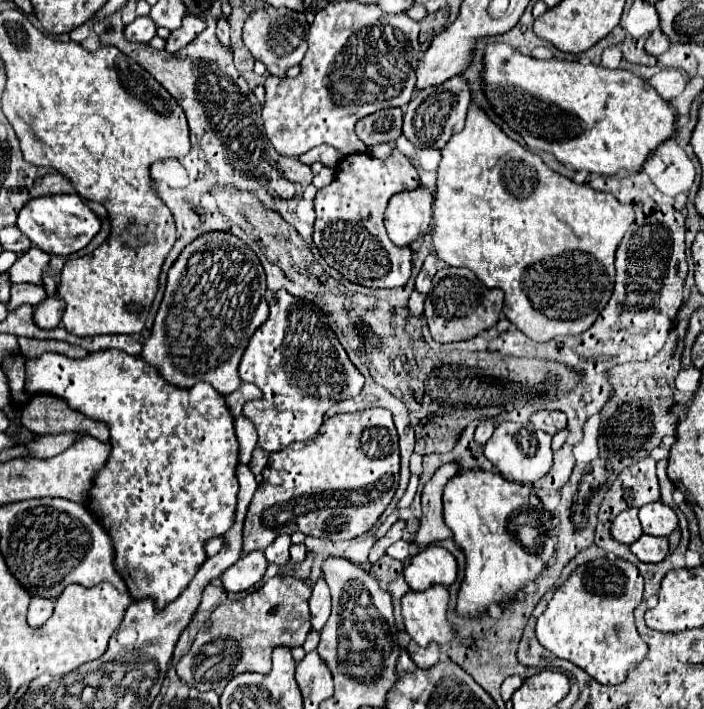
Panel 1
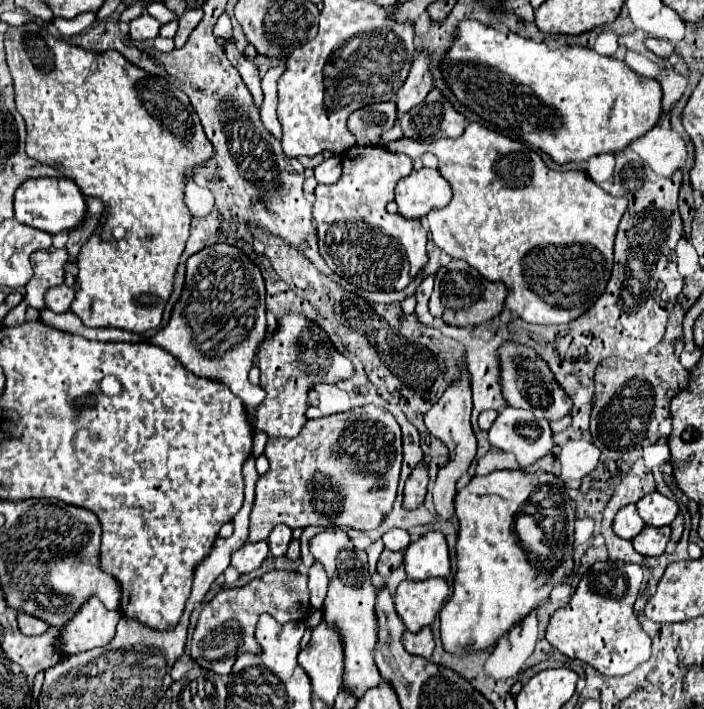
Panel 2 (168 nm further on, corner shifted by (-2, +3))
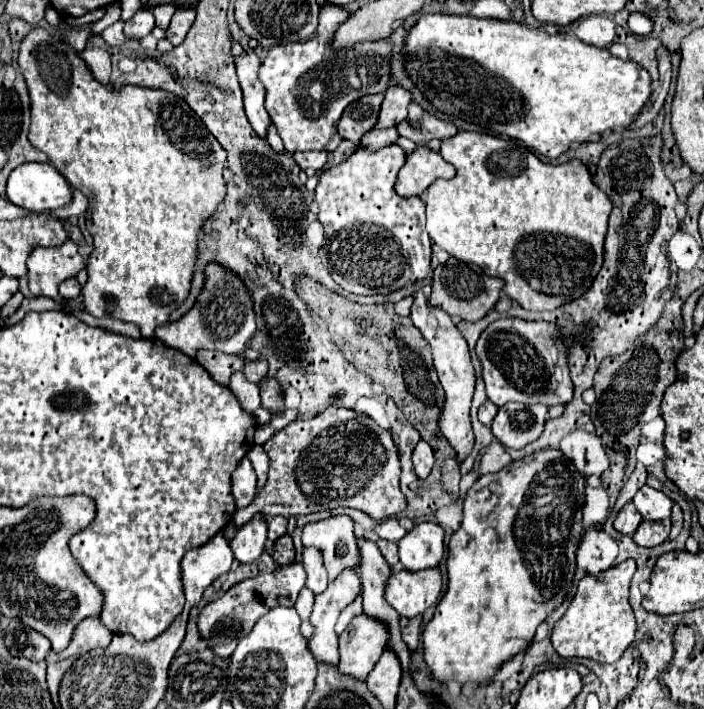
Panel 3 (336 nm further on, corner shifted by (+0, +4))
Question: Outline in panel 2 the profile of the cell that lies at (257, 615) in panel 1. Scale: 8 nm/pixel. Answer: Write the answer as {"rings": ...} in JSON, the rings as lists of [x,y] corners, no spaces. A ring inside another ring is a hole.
{"rings":[[[273,570],[241,588],[221,588],[199,614],[191,640],[191,658],[197,660],[203,668],[215,670],[217,674],[229,674],[239,654],[257,650],[255,624],[263,612],[269,612],[277,616],[281,624],[287,624],[291,620],[303,620],[309,610],[307,576],[299,572]]]}

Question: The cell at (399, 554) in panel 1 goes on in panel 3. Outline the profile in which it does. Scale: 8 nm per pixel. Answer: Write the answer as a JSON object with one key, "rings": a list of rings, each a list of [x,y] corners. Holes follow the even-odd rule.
{"rings":[[[395,517],[387,519],[387,521],[381,521],[375,525],[375,531],[381,539],[385,541],[393,541],[393,543],[399,543],[403,537],[405,537],[405,529],[399,525],[399,521]]]}

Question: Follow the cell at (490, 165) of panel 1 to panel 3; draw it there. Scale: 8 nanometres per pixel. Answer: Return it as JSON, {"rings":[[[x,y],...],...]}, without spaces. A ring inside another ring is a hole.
{"rings":[[[459,131],[455,137],[443,139],[439,153],[457,171],[457,175],[449,181],[445,181],[445,179],[435,181],[429,187],[429,193],[423,195],[423,203],[427,207],[427,233],[441,249],[445,249],[449,255],[457,257],[459,261],[479,265],[489,277],[503,279],[505,281],[505,289],[503,289],[505,295],[513,303],[521,305],[527,311],[553,311],[553,309],[559,309],[565,303],[571,303],[571,301],[575,301],[575,299],[579,299],[581,295],[587,293],[587,289],[595,281],[599,269],[603,267],[603,243],[605,243],[607,223],[609,223],[609,215],[613,211],[613,203],[603,191],[597,189],[591,173],[587,171],[587,167],[579,159],[567,161],[563,165],[545,165],[527,147],[523,147],[515,141],[505,141],[505,139],[499,139],[499,137],[493,137],[493,135],[487,135],[487,133],[477,133],[477,131]]]}

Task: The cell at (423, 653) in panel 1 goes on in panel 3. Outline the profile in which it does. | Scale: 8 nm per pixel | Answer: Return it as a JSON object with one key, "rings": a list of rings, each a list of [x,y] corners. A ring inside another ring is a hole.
{"rings":[[[413,617],[413,619],[401,619],[401,633],[403,633],[403,641],[407,643],[407,647],[411,651],[415,651],[419,647],[419,635],[421,635],[421,617]]]}

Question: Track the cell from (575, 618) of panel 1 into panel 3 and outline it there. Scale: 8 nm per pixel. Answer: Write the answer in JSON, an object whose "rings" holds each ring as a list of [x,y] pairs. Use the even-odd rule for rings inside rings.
{"rings":[[[625,559],[623,563],[603,573],[585,575],[579,581],[577,593],[571,599],[569,609],[551,631],[551,643],[561,657],[585,657],[597,663],[615,663],[621,659],[621,655],[635,641],[637,635],[637,623],[629,605],[629,585],[633,573],[635,561]]]}

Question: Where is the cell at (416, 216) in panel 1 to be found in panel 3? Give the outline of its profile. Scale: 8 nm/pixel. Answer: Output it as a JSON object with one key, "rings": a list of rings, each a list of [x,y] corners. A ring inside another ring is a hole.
{"rings":[[[417,147],[411,155],[407,155],[405,165],[399,171],[395,193],[401,197],[419,197],[429,185],[437,179],[453,179],[455,169],[439,153],[429,151],[427,147]]]}

